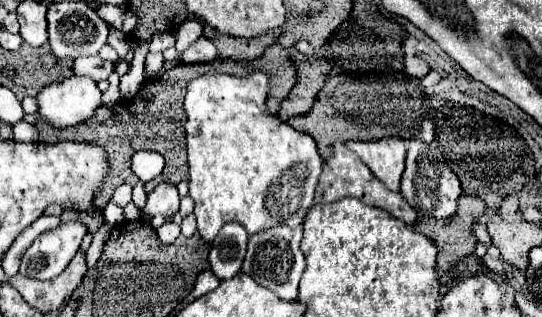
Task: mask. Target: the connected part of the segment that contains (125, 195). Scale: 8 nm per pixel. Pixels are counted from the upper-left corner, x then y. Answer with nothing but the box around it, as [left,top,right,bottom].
[111,184,131,206]

